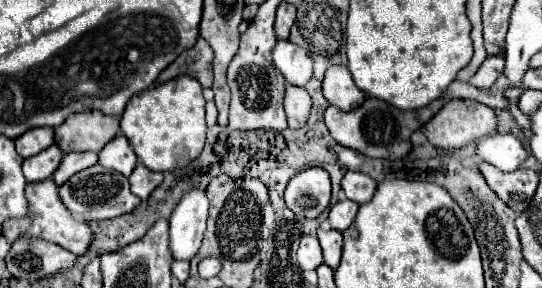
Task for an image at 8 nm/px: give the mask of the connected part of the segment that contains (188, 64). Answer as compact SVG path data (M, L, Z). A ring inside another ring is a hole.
M197 38L195 46L185 50L181 56L177 56L173 60L173 64L159 74L155 84L161 84L161 82L171 80L171 78L181 76L181 74L189 74L189 76L197 78L203 88L211 88L211 82L213 82L211 60L213 60L211 48L207 46L207 42L203 38Z

